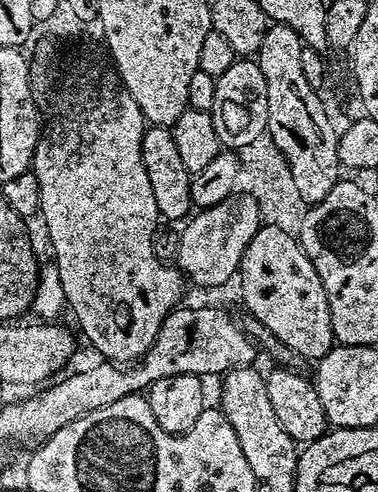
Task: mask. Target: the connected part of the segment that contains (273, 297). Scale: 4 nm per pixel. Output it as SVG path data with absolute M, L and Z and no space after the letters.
M262 225L241 257L239 279L247 314L262 321L262 325L266 325L278 341L294 349L296 355L306 361L319 361L334 346L330 305L322 281L291 230Z

